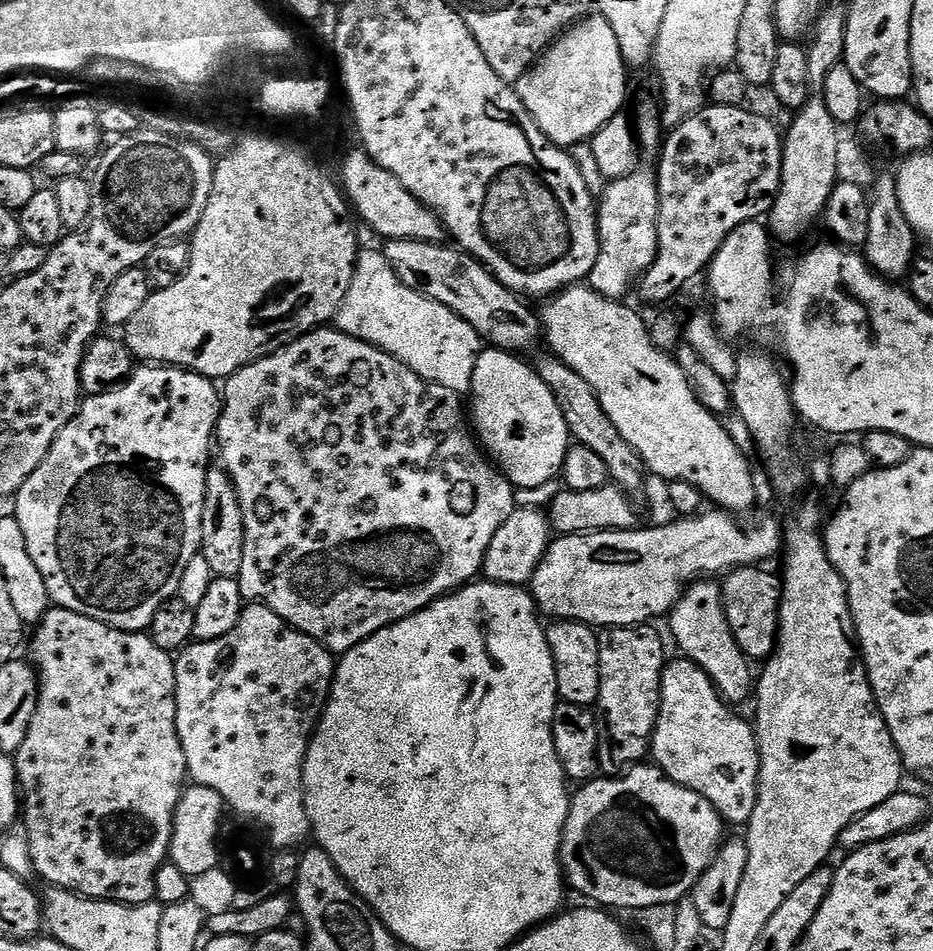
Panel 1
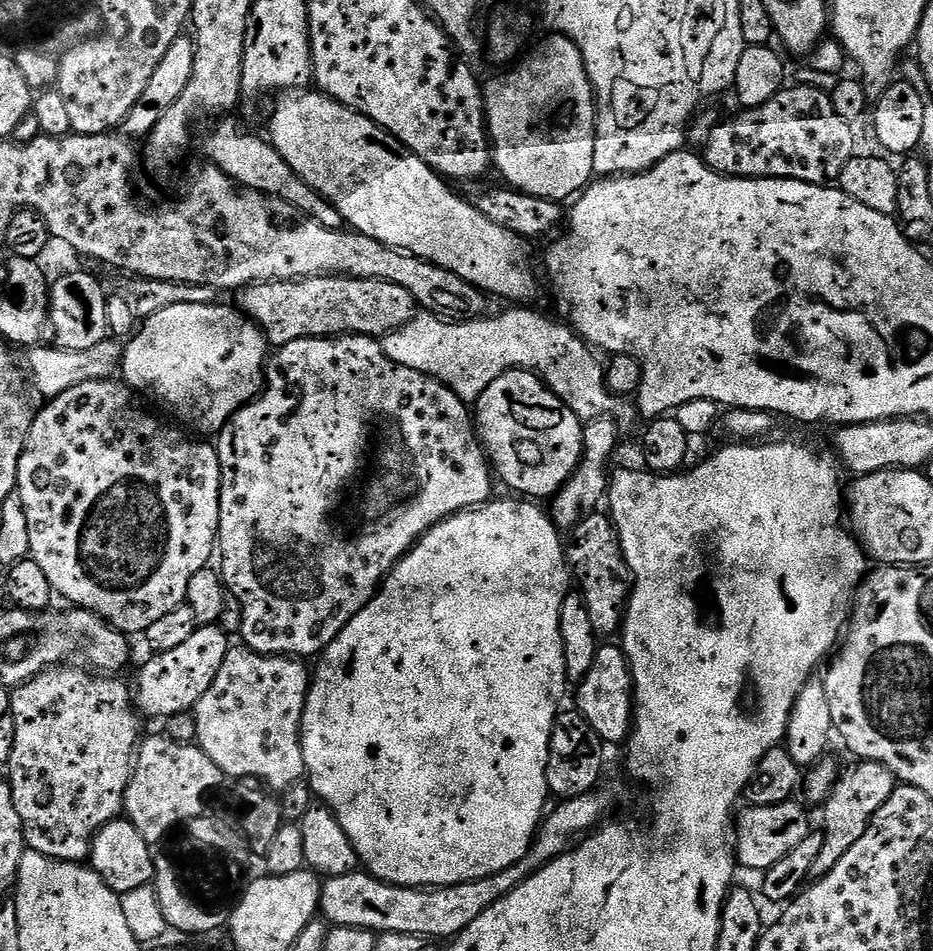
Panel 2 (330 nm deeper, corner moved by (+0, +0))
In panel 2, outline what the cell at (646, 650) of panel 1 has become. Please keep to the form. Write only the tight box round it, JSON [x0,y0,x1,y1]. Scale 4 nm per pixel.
[566,514,632,638]

